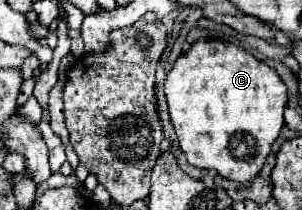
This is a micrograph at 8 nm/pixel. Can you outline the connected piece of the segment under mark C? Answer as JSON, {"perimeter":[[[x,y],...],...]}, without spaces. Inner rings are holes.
{"perimeter":[[[202,38],[192,44],[188,54],[182,54],[174,62],[174,68],[166,78],[166,100],[180,148],[192,166],[216,170],[228,180],[252,182],[266,164],[270,148],[284,126],[282,114],[286,106],[286,84],[270,66],[256,60],[246,50],[220,40]]]}

